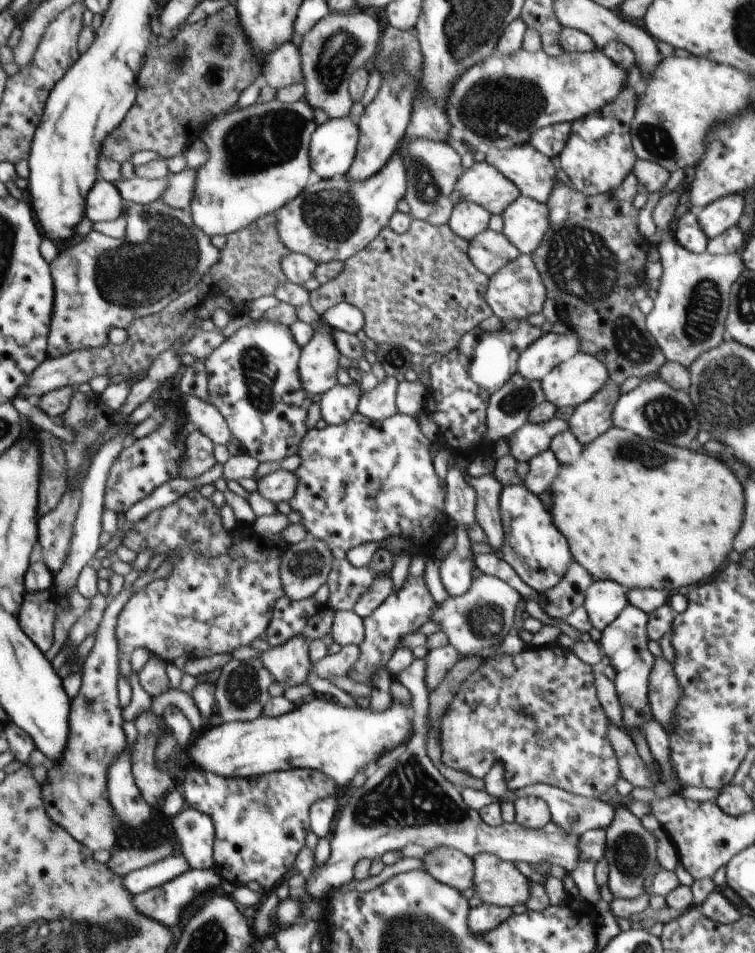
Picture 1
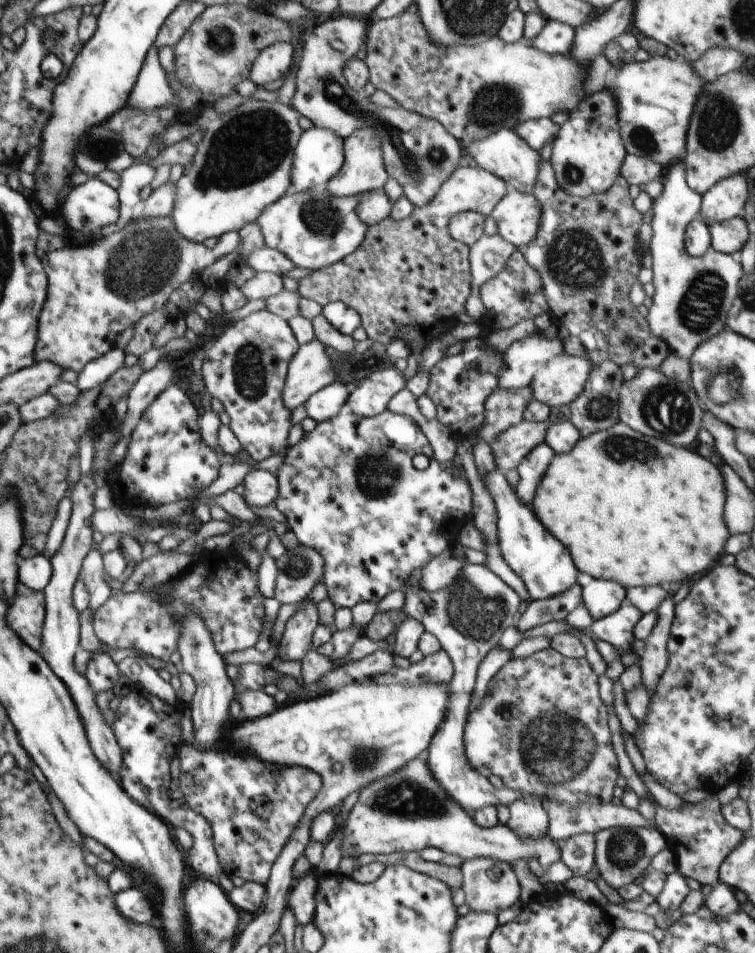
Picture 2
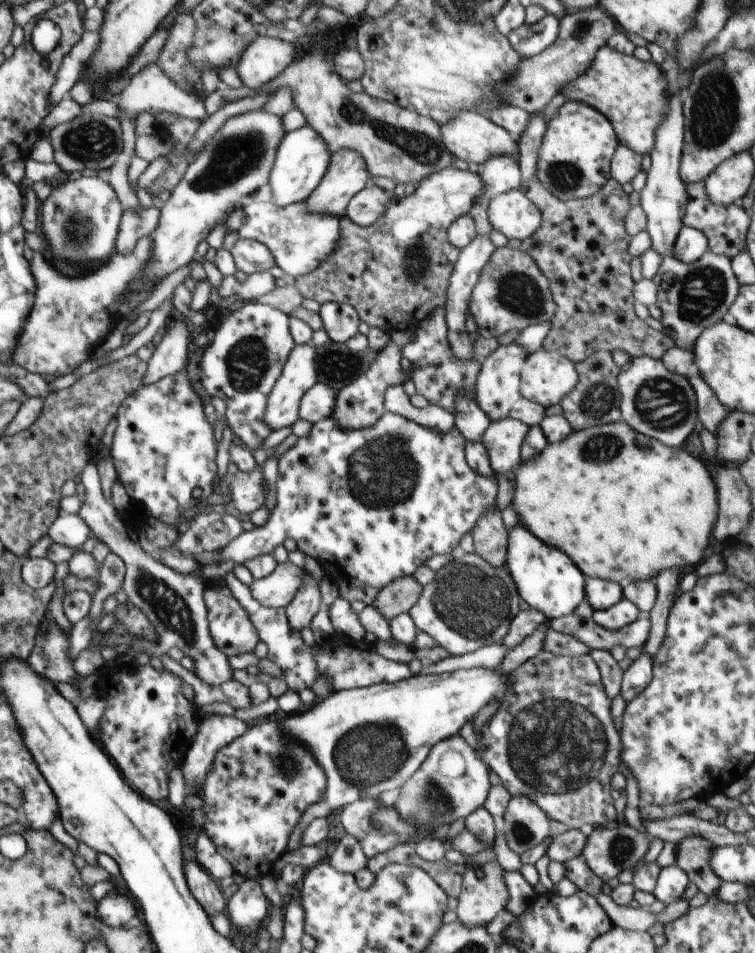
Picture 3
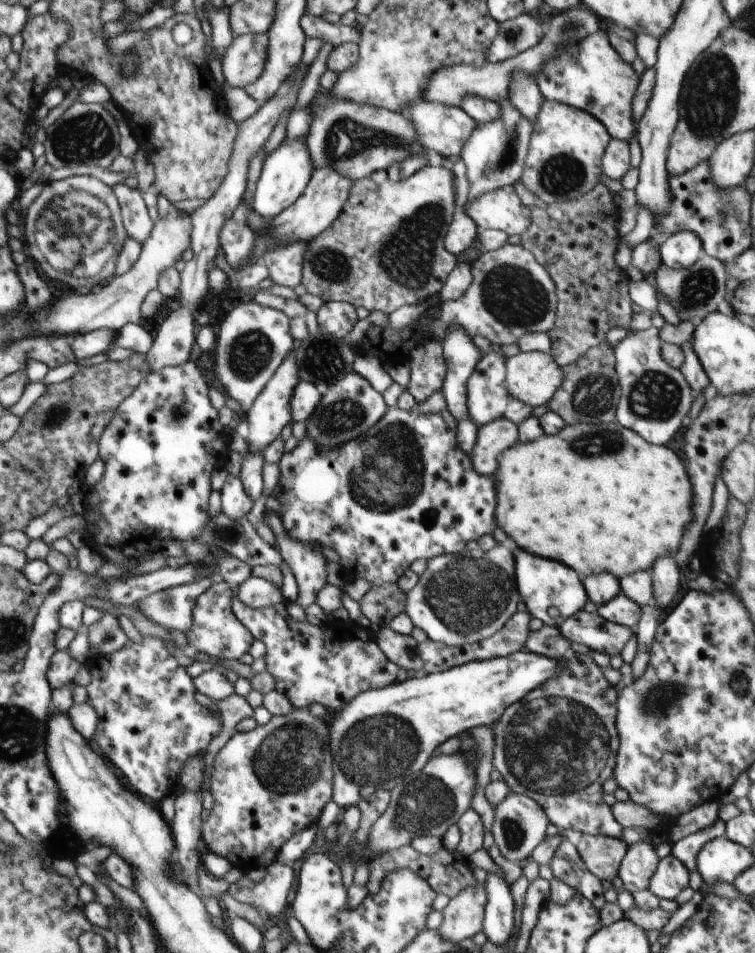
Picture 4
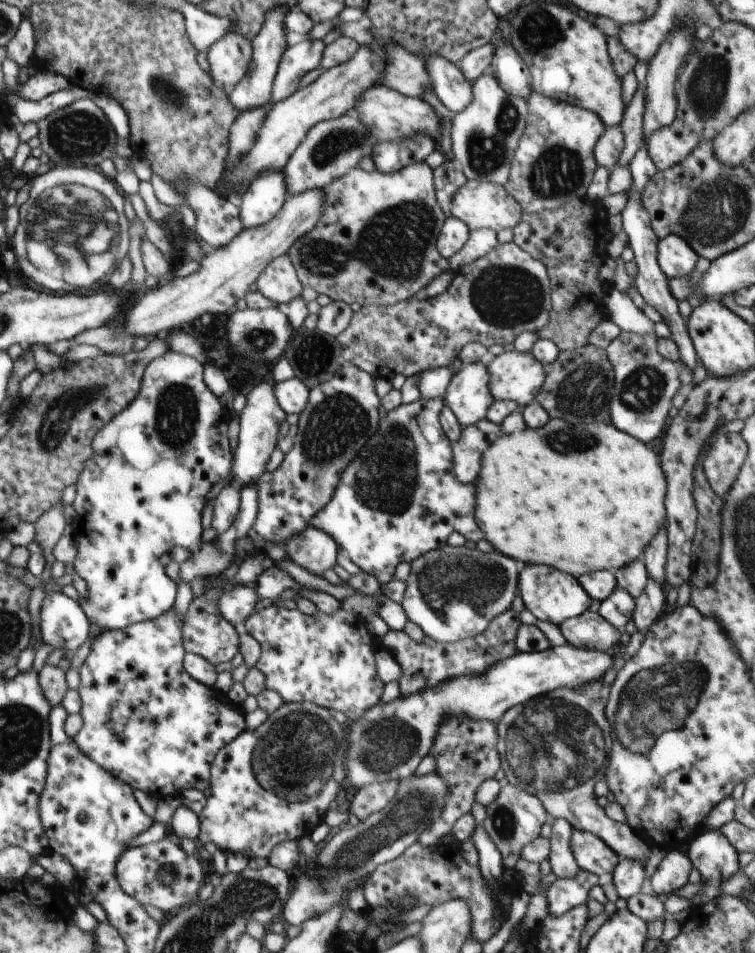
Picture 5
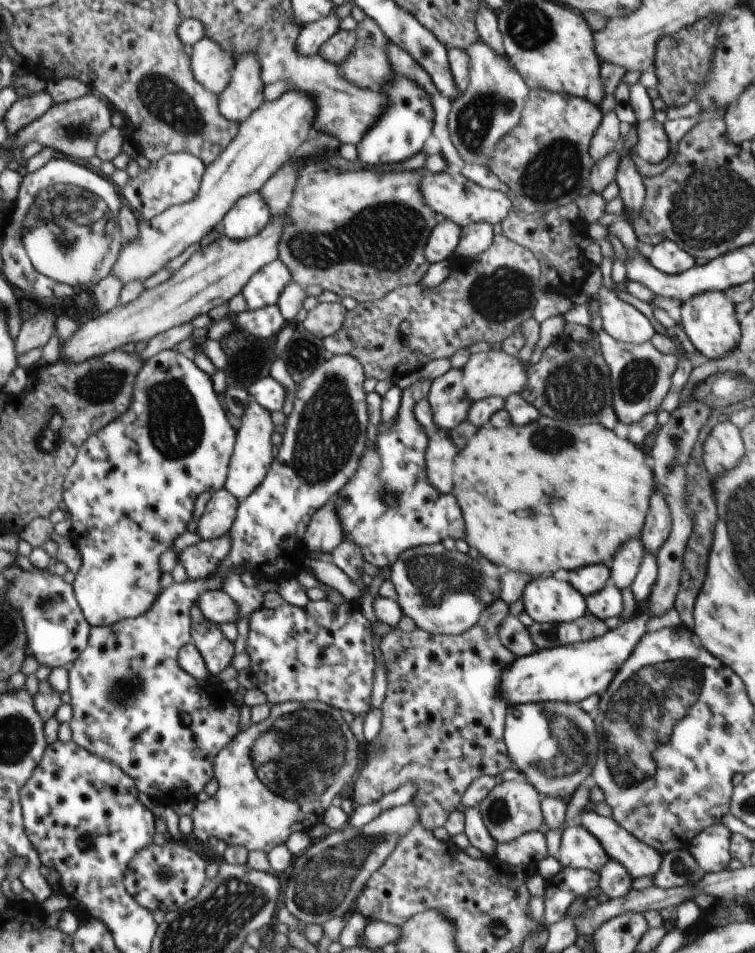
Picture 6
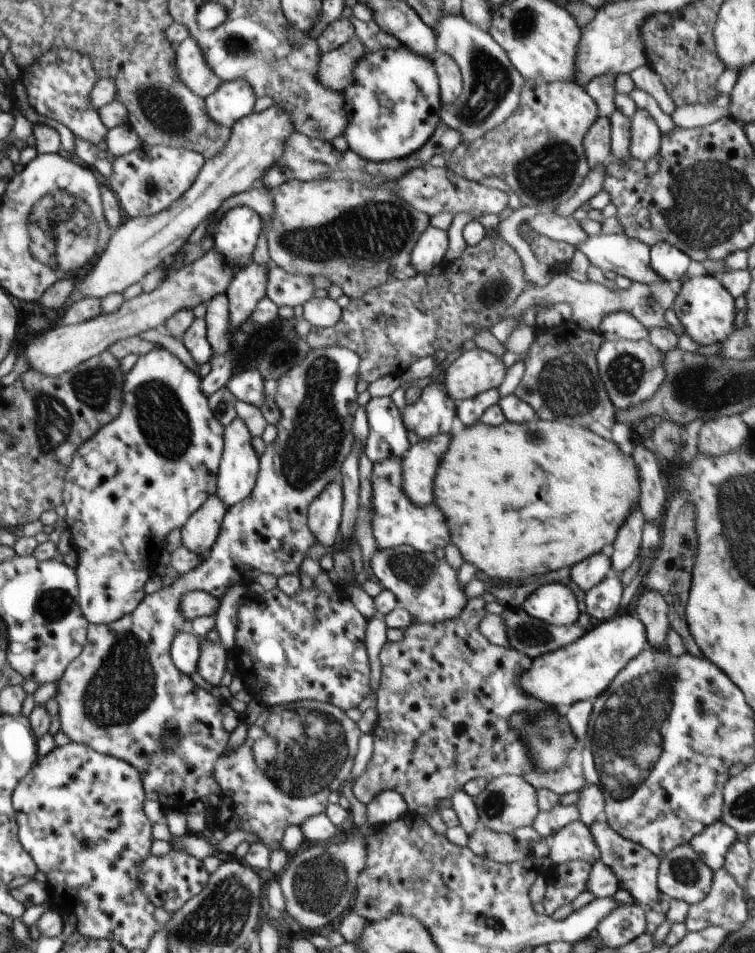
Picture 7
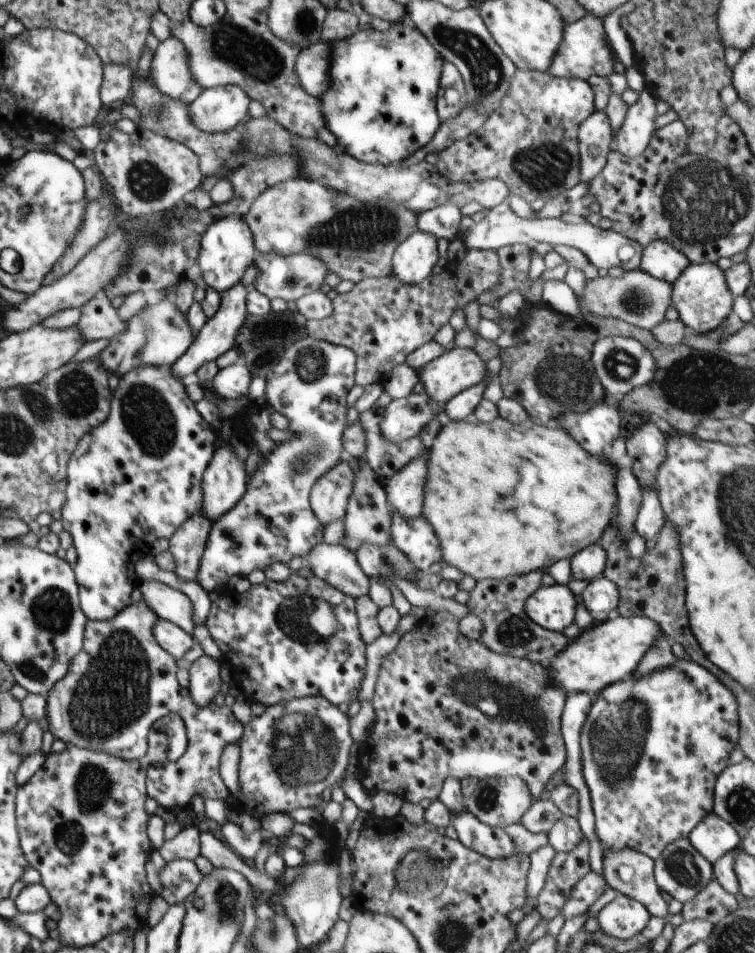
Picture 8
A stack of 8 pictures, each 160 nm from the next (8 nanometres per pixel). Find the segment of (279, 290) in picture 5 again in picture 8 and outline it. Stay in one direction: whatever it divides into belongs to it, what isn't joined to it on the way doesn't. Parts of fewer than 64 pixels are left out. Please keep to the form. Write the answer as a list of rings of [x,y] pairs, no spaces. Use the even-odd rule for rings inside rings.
[[[241,282],[235,284],[232,288],[221,293],[221,303],[217,313],[210,319],[207,319],[206,324],[198,333],[198,336],[193,339],[193,343],[173,365],[170,366],[171,371],[175,377],[180,380],[188,374],[194,374],[206,362],[216,360],[222,353],[228,352],[234,346],[236,335],[243,327],[247,312],[247,294],[250,288],[244,286]]]

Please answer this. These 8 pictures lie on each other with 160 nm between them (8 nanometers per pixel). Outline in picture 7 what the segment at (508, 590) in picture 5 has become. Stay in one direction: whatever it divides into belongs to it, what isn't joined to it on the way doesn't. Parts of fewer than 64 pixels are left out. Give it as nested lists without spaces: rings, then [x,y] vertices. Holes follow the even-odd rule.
[[[408,545],[377,550],[370,559],[370,567],[384,589],[396,596],[399,606],[408,610],[414,623],[444,624],[458,618],[468,602],[458,582],[459,570],[454,570],[446,559],[438,560],[434,553],[417,552]]]

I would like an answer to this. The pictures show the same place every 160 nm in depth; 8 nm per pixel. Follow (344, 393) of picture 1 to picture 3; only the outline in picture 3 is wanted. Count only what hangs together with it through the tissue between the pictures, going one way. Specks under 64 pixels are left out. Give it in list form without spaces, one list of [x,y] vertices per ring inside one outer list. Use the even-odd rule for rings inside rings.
[[[316,383],[302,397],[299,406],[299,418],[317,423],[330,417],[336,404],[337,393],[330,385]]]

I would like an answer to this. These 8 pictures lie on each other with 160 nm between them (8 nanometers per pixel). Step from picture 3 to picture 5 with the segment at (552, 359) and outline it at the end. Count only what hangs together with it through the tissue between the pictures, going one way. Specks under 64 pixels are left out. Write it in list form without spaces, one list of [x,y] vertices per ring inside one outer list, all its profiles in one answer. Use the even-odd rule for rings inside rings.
[[[505,352],[486,366],[496,401],[514,401],[526,407],[535,400],[545,381],[544,365],[531,352]]]

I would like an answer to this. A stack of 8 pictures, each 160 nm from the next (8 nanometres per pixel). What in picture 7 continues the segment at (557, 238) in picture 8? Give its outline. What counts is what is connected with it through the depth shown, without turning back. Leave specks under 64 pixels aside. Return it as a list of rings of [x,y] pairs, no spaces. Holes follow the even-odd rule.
[[[594,234],[584,238],[586,242],[575,248],[580,250],[590,260],[591,265],[605,272],[615,272],[630,281],[643,284],[654,284],[659,280],[656,272],[650,266],[650,247],[640,240],[629,238],[624,234]]]

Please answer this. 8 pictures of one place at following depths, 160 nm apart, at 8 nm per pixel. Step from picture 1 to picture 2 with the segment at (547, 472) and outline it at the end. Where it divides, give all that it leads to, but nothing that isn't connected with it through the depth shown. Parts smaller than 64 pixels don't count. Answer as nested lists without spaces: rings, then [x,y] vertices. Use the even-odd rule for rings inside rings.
[[[546,442],[533,448],[517,466],[520,480],[517,487],[517,495],[523,503],[531,506],[536,496],[538,485],[545,476],[546,469],[555,455],[555,450]]]

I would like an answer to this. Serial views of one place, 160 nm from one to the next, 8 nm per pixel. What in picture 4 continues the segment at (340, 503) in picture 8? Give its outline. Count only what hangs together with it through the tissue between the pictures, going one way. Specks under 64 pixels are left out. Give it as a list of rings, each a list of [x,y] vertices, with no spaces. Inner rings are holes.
[[[268,511],[265,520],[274,533],[281,557],[290,565],[295,576],[298,596],[294,603],[306,610],[311,604],[316,603],[318,593],[325,587],[326,558],[320,552],[304,546],[303,542],[293,541],[284,532],[282,521],[277,512]]]

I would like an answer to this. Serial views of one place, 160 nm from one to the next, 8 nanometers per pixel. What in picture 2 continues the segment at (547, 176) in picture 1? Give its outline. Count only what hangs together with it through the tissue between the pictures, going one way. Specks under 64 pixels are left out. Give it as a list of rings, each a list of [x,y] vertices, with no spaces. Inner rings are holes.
[[[498,129],[495,133],[488,135],[485,139],[475,140],[469,145],[462,146],[462,151],[470,158],[474,158],[480,168],[503,178],[508,184],[509,190],[532,195],[538,180],[541,156],[525,140],[520,138],[514,130]]]

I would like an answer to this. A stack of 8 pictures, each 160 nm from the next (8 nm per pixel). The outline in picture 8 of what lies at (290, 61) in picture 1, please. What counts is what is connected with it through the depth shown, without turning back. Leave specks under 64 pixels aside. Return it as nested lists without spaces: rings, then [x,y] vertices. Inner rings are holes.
[[[178,38],[161,41],[152,54],[150,76],[160,92],[188,104],[202,94],[203,88],[192,76],[187,50]]]

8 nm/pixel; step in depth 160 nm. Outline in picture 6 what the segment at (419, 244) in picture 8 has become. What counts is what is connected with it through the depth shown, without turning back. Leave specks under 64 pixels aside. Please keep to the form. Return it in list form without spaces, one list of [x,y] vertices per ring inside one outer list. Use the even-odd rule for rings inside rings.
[[[445,219],[438,223],[428,237],[427,245],[424,249],[428,262],[442,262],[450,260],[461,237],[461,226]]]

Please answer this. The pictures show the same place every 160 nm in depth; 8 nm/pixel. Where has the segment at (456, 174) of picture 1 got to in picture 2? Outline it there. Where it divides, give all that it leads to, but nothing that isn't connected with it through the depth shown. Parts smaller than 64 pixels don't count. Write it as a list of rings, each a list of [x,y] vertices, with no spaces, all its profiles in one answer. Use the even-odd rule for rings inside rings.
[[[337,13],[334,16],[325,17],[324,19],[319,20],[313,26],[313,28],[306,34],[306,38],[303,40],[303,52],[302,58],[299,61],[299,67],[297,72],[297,87],[294,93],[294,96],[290,102],[290,105],[302,116],[306,116],[309,118],[316,127],[327,128],[328,130],[333,130],[337,135],[340,135],[344,140],[346,140],[352,132],[358,130],[362,127],[373,127],[375,133],[379,136],[381,140],[383,161],[385,164],[385,169],[387,173],[393,178],[396,179],[403,186],[403,196],[406,197],[412,205],[418,208],[425,207],[432,199],[436,196],[436,193],[440,190],[440,187],[452,176],[452,173],[460,167],[460,159],[462,157],[462,145],[459,141],[454,138],[438,121],[434,119],[419,115],[418,113],[410,112],[406,110],[404,107],[402,108],[385,108],[382,106],[376,106],[368,100],[366,93],[364,90],[360,92],[356,92],[345,79],[343,70],[344,67],[347,66],[347,62],[354,58],[357,58],[358,50],[360,50],[360,46],[364,44],[364,41],[367,40],[367,30],[368,24],[364,20],[364,18],[355,17],[352,15],[344,15]]]

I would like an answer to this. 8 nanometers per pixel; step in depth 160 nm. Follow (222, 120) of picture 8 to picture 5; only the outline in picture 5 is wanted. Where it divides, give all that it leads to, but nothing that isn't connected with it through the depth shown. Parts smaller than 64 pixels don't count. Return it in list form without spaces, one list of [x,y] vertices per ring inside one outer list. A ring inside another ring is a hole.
[[[279,6],[268,10],[260,32],[251,40],[253,53],[248,72],[244,78],[237,82],[229,94],[229,101],[239,110],[244,112],[251,108],[266,105],[271,99],[273,82],[279,69],[283,52],[290,46],[287,41],[286,15],[290,8]]]

